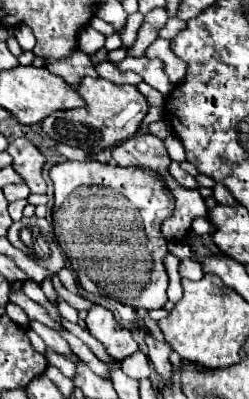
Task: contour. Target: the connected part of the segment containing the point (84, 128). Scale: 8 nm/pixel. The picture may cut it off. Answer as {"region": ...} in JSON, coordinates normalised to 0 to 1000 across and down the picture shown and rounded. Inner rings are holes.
{"region":[[[341,195],[317,206],[317,216],[301,216],[301,226],[341,251],[341,266],[189,291],[165,306],[165,316],[173,316],[173,331],[197,346],[213,346],[221,356],[253,356],[269,366],[301,366],[301,371],[325,371],[365,386],[422,376],[422,371],[454,371],[486,351],[526,346],[550,331],[574,291],[598,276],[582,241],[542,216],[518,216],[518,211],[470,216],[414,195]],[[365,331],[382,346],[325,346],[349,336],[365,341]]]}

